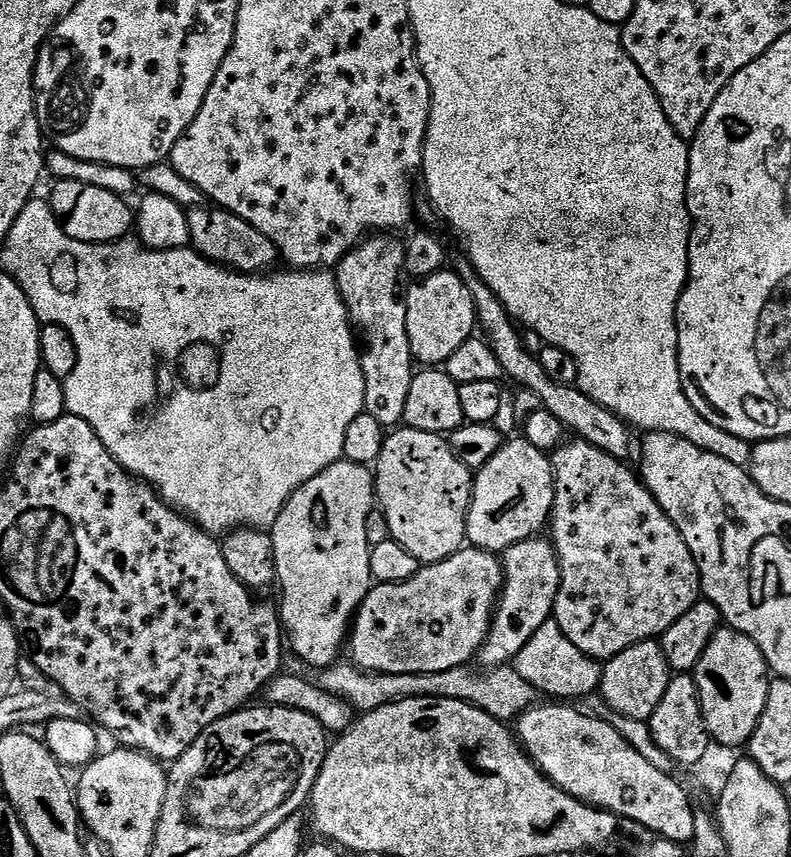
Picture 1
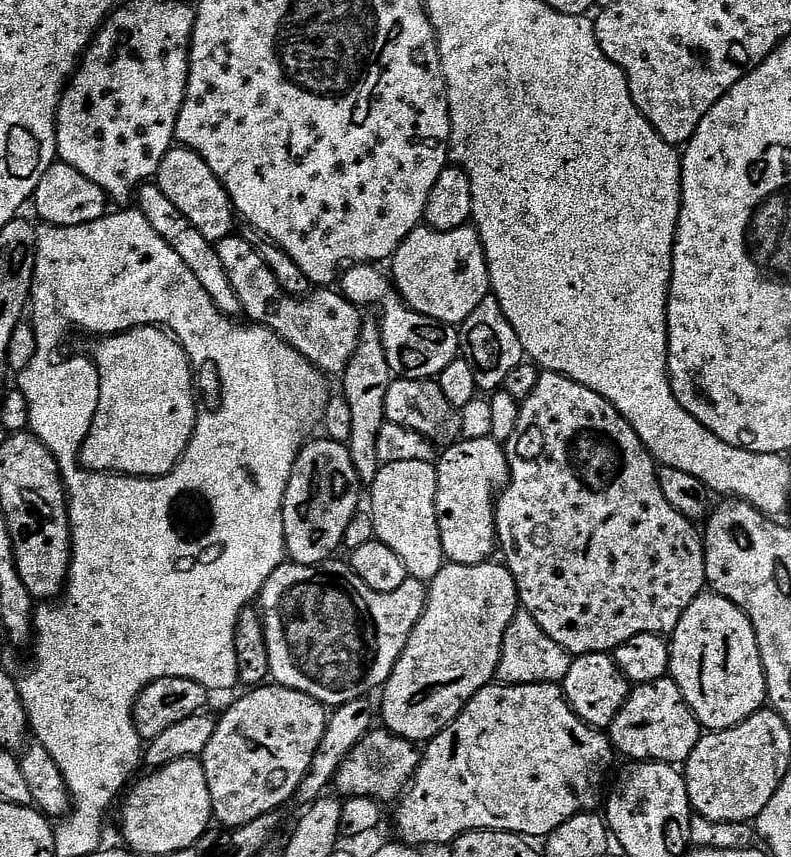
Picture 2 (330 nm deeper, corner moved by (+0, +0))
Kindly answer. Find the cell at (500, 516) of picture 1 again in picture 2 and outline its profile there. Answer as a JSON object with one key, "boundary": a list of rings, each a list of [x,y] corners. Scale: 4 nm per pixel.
{"boundary":[[[480,436],[477,440],[461,439],[456,451],[456,556],[457,564],[482,564],[498,544],[496,509],[492,491],[509,479],[508,457],[496,440]]]}

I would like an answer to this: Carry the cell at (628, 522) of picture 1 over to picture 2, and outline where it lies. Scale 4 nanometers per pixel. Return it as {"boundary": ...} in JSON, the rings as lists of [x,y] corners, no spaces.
{"boundary":[[[547,370],[539,373],[541,376],[536,380],[536,389],[533,390],[532,396],[528,396],[519,405],[516,413],[516,425],[510,434],[512,445],[507,445],[506,455],[508,457],[508,471],[510,479],[507,481],[504,498],[499,499],[496,509],[496,524],[498,527],[498,548],[504,551],[503,559],[506,561],[506,567],[509,574],[514,578],[516,583],[516,594],[518,604],[523,611],[530,613],[534,618],[534,622],[538,622],[538,626],[542,626],[542,630],[546,630],[546,634],[550,634],[550,638],[554,638],[554,642],[558,642],[558,646],[562,646],[566,651],[572,653],[573,657],[588,656],[591,652],[603,652],[611,654],[618,646],[622,646],[626,642],[630,642],[630,638],[635,636],[651,636],[653,634],[670,634],[678,626],[678,622],[682,618],[682,614],[686,610],[686,606],[690,606],[690,602],[694,602],[694,598],[705,591],[706,588],[706,562],[704,561],[704,541],[701,533],[696,533],[696,528],[689,517],[678,514],[678,510],[674,510],[674,506],[670,506],[670,502],[666,502],[666,494],[662,494],[662,486],[660,485],[660,473],[658,471],[658,462],[648,453],[648,447],[638,438],[638,434],[630,426],[630,422],[626,422],[626,418],[620,415],[617,408],[606,398],[602,398],[598,394],[594,394],[594,390],[590,390],[586,386],[582,386],[578,382],[568,380],[565,376],[560,376],[557,372],[549,372]]]}

